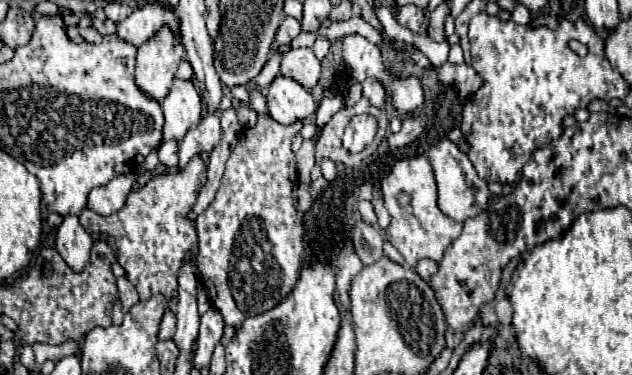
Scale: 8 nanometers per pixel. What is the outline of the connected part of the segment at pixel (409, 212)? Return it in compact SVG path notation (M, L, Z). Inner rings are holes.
M425 156L403 158L391 166L391 172L381 178L381 192L387 212L391 214L391 226L387 228L387 240L403 254L409 268L415 268L419 260L431 258L441 262L445 248L461 234L459 222L449 220L437 208L437 186L429 160ZM397 222L403 222L397 226Z

